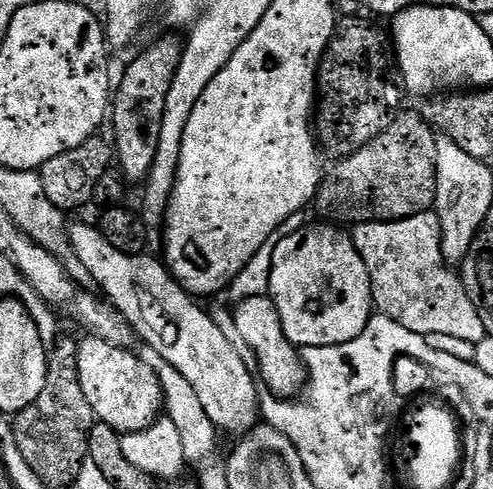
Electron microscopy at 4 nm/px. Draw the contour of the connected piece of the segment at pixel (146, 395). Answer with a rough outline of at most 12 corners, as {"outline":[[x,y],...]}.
{"outline":[[77,344],[82,395],[123,435],[157,421],[158,375],[130,350]]}

